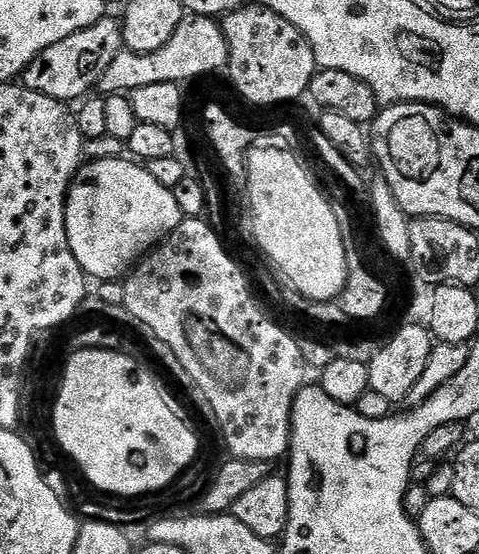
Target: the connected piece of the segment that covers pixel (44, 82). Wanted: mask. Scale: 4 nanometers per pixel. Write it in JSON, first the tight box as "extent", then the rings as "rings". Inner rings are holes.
{"extent":[22,17,122,103],"rings":[[[103,17],[94,27],[78,31],[70,35],[70,39],[62,39],[62,43],[54,43],[54,47],[46,47],[42,55],[35,57],[24,68],[22,84],[30,91],[50,95],[50,99],[58,99],[65,103],[76,103],[87,98],[95,90],[92,88],[95,87],[96,80],[99,77],[101,80],[107,74],[110,63],[114,63],[114,59],[120,54],[122,25],[117,18],[115,21],[114,17]]]}

